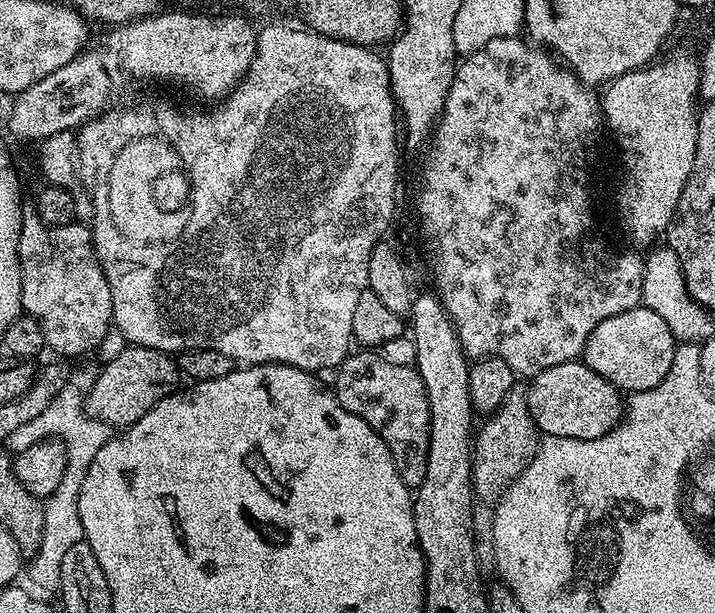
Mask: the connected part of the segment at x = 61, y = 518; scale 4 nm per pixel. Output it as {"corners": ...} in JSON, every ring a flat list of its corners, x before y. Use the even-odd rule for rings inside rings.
{"corners":[[67,386,53,398,53,401,42,414,39,414,38,418,18,427,15,435,18,438,13,439,10,444,13,453,24,452,40,440,52,440,53,438,61,445,66,446,68,451,68,465,62,474,62,482,58,486,58,490,54,490,54,494,47,497,44,504,42,546,30,560,33,582,40,588,56,590,60,586,62,558,66,558,66,550,70,550,70,546,74,546,74,542,84,539,82,518,78,514,78,494,82,490,86,470,90,470,90,462,94,462,94,454,98,454,98,450,102,450,102,446,106,446,106,442,110,438,110,428,109,425,103,424,100,420,93,420,88,415,86,400,82,392,73,386]]}

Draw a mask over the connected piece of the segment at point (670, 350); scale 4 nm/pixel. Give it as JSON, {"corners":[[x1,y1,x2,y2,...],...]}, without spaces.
{"corners":[[637,306,598,322,586,342,582,360,598,374,602,374,602,378,606,378,617,390,631,394,650,390,658,386,662,378,666,378,677,347,678,341,670,326,654,310]]}

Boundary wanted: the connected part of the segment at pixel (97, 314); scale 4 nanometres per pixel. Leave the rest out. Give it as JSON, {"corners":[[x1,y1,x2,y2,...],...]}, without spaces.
{"corners":[[28,206,24,208,24,213,22,214,22,230,20,231,20,241,18,242,18,250,20,251,20,273,22,274,22,298,20,299,20,306,21,306,21,309,23,309,25,313,27,313,27,315,33,316,33,318,36,319,36,321,38,322,38,326,42,326,42,334,44,335,45,345,47,345,49,349,53,348,53,350,56,351,58,355,60,355,57,357,60,357,60,358,66,358,62,356,84,356,87,354,87,352,94,351,95,348,98,347,99,344,102,343,103,340,107,338,108,328,110,332,110,329,113,327,113,323,112,323,112,299,110,298,110,286,106,282,106,274,102,270,102,266,100,265,100,263,98,262,98,258,96,257,96,250,95,248,92,247,91,227,89,227,87,223,78,224,78,222,71,222,66,225,45,224,43,218,39,216,36,208,32,206]]}

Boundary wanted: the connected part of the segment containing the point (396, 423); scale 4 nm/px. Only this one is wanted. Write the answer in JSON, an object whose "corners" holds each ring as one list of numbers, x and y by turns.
{"corners":[[356,350,335,369,334,395,350,414,362,418,382,438,390,450,398,478,409,490,419,488,426,478,426,462,430,446,430,406,426,386,413,366,397,366,386,362,376,350]]}

